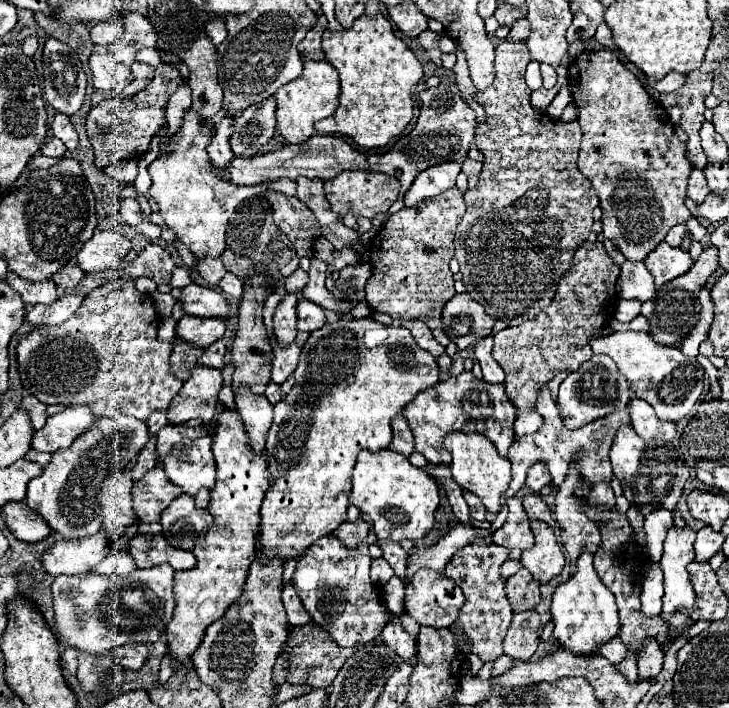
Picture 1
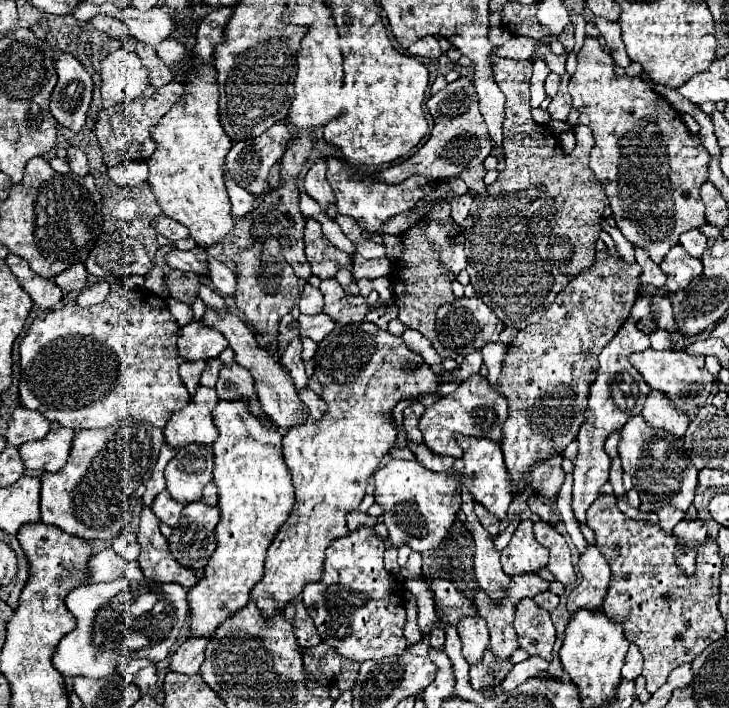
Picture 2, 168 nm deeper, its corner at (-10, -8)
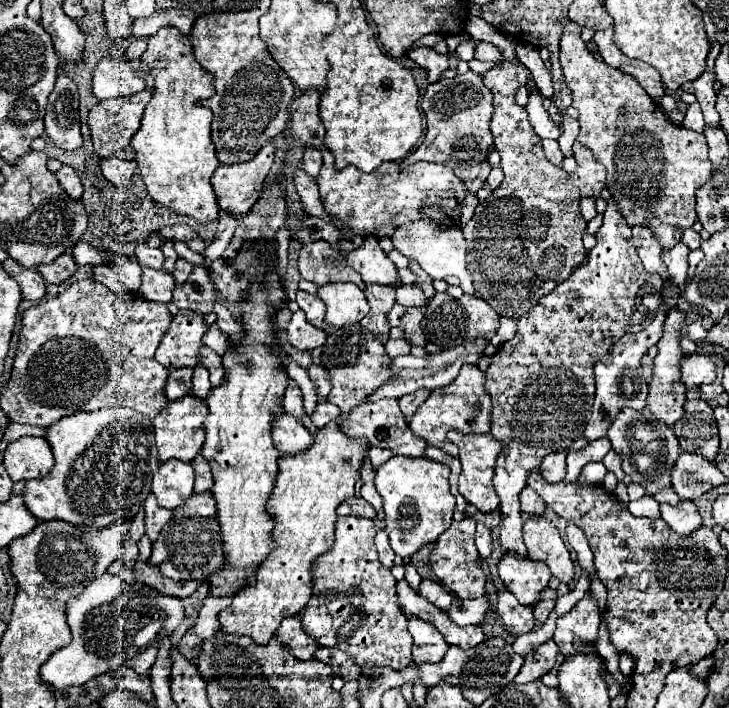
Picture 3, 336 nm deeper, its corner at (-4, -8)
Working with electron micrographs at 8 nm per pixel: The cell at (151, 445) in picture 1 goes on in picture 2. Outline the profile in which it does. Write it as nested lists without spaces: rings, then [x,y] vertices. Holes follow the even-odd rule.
[[[142,508],[142,516],[140,516],[140,534],[138,534],[138,542],[140,542],[140,568],[144,572],[144,576],[152,582],[174,582],[180,584],[184,588],[192,588],[194,584],[198,584],[198,580],[202,580],[204,572],[198,570],[188,570],[182,568],[174,556],[170,556],[168,548],[166,548],[166,538],[160,534],[158,530],[158,518],[152,514],[150,508]]]

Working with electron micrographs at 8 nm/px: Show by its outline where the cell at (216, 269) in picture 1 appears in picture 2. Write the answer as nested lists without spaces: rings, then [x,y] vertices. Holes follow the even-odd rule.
[[[194,248],[190,252],[182,252],[182,250],[172,250],[164,256],[166,266],[182,270],[182,272],[196,272],[196,274],[206,274],[208,276],[208,266],[206,266],[206,250],[204,248]]]

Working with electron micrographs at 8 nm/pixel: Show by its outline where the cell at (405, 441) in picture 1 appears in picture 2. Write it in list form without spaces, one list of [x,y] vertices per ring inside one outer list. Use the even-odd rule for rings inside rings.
[[[412,400],[410,406],[404,410],[404,430],[412,442],[422,442],[422,434],[418,430],[418,420],[424,412],[424,404],[418,400]]]

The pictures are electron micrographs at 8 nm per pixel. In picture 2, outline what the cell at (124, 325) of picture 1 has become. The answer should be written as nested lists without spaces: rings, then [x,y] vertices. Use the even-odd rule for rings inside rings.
[[[112,282],[110,284],[110,294],[104,302],[100,302],[98,306],[90,306],[90,308],[82,308],[76,302],[70,302],[58,310],[48,310],[44,314],[40,314],[30,330],[26,332],[26,336],[20,342],[20,364],[22,364],[22,378],[20,378],[20,404],[28,410],[38,410],[42,412],[42,416],[50,422],[58,422],[64,428],[106,428],[118,420],[148,420],[152,422],[156,428],[164,428],[166,420],[178,412],[178,408],[184,408],[190,402],[190,394],[186,392],[180,376],[178,376],[178,364],[180,358],[176,356],[176,340],[178,340],[178,322],[176,318],[170,314],[166,300],[160,296],[150,294],[148,290],[128,290],[126,286],[122,286],[120,282]]]

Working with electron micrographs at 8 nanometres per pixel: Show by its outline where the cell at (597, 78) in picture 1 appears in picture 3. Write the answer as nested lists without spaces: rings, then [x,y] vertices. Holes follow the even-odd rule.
[[[566,24],[564,34],[560,38],[560,64],[564,70],[566,86],[572,92],[572,106],[578,110],[580,134],[578,140],[588,146],[596,158],[606,168],[606,188],[616,200],[618,210],[628,226],[648,224],[652,232],[656,232],[656,240],[660,240],[662,250],[676,246],[682,238],[682,232],[696,222],[694,212],[694,194],[696,190],[712,176],[712,164],[708,160],[708,144],[704,134],[688,130],[684,126],[676,126],[664,114],[664,110],[636,84],[636,80],[606,62],[594,58],[586,42],[580,36],[578,24]]]

